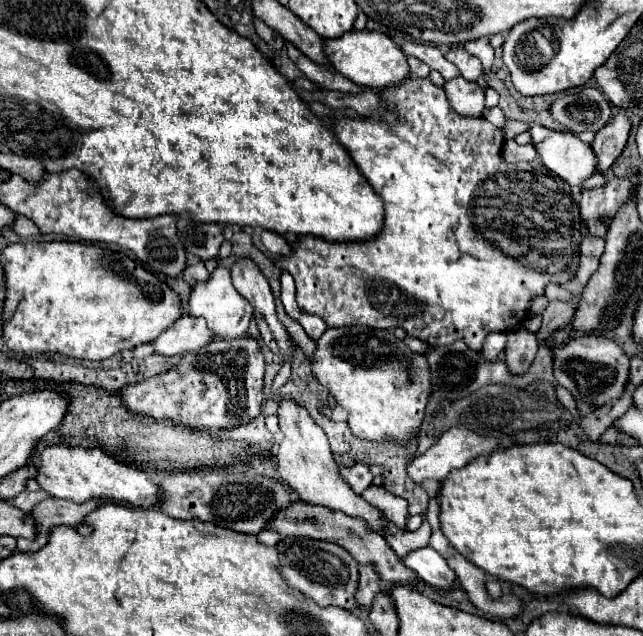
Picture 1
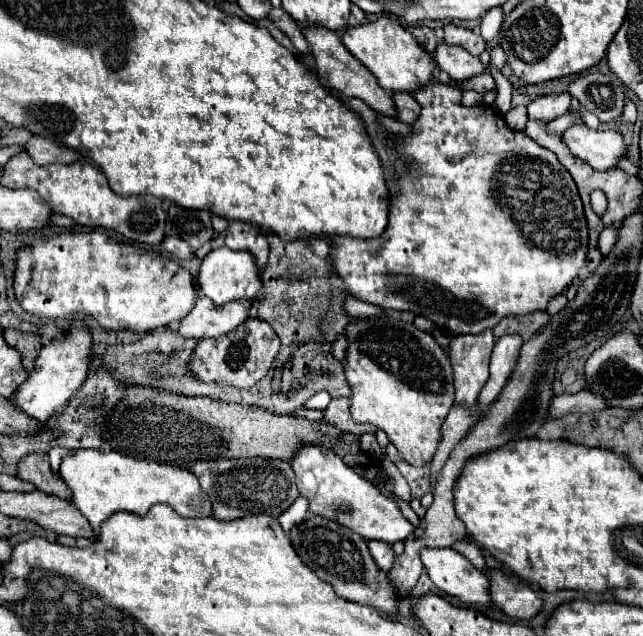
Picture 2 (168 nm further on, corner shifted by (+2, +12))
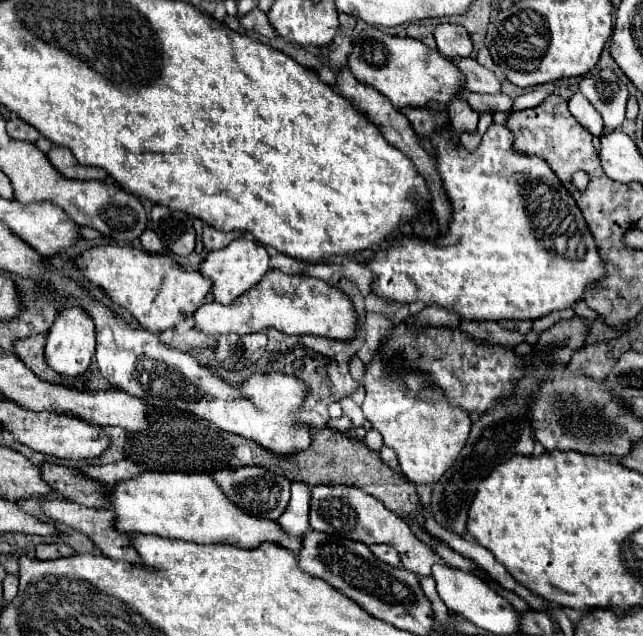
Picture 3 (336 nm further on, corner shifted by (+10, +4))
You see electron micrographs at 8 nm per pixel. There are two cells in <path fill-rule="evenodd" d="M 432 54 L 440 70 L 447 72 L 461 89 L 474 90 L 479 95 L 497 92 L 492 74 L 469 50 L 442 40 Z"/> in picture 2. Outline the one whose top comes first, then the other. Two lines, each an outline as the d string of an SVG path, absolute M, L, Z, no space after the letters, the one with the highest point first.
M442 40L432 54L440 70L447 72L457 84L465 83L487 71L478 56L474 56L469 50L457 44L446 44Z
M489 70L482 75L474 76L473 79L465 81L465 83L459 83L458 85L464 90L474 90L479 95L486 94L486 92L497 92L497 85Z

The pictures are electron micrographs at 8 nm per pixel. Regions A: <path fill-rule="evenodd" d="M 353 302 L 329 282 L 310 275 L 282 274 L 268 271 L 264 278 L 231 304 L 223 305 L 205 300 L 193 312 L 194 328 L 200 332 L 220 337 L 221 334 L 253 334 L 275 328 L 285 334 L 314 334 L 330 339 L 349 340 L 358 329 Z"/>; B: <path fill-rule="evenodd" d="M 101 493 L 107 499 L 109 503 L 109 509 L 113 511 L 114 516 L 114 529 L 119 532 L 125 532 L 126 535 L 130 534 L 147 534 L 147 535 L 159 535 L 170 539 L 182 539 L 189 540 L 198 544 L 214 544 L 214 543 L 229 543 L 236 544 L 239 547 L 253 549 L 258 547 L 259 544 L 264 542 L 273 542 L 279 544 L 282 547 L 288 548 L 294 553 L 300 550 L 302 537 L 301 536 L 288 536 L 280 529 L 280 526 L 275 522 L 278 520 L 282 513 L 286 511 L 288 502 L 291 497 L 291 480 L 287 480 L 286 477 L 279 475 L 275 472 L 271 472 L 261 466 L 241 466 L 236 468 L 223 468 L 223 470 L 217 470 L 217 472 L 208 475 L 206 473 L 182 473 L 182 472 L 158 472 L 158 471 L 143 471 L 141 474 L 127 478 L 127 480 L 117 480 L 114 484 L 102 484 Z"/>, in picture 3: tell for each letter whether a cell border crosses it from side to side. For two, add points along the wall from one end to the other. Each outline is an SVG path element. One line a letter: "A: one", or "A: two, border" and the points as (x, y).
A: one
B: two, border (211, 475), (221, 491), (244, 511), (250, 515), (274, 521)

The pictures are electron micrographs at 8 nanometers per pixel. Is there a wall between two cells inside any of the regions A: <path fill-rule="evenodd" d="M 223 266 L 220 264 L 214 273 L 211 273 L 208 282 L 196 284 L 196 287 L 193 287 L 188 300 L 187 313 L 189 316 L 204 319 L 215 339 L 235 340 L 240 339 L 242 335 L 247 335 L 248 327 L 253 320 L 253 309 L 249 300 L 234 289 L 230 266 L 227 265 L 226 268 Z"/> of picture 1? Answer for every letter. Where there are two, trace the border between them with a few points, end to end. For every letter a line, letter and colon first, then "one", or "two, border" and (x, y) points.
A: one

